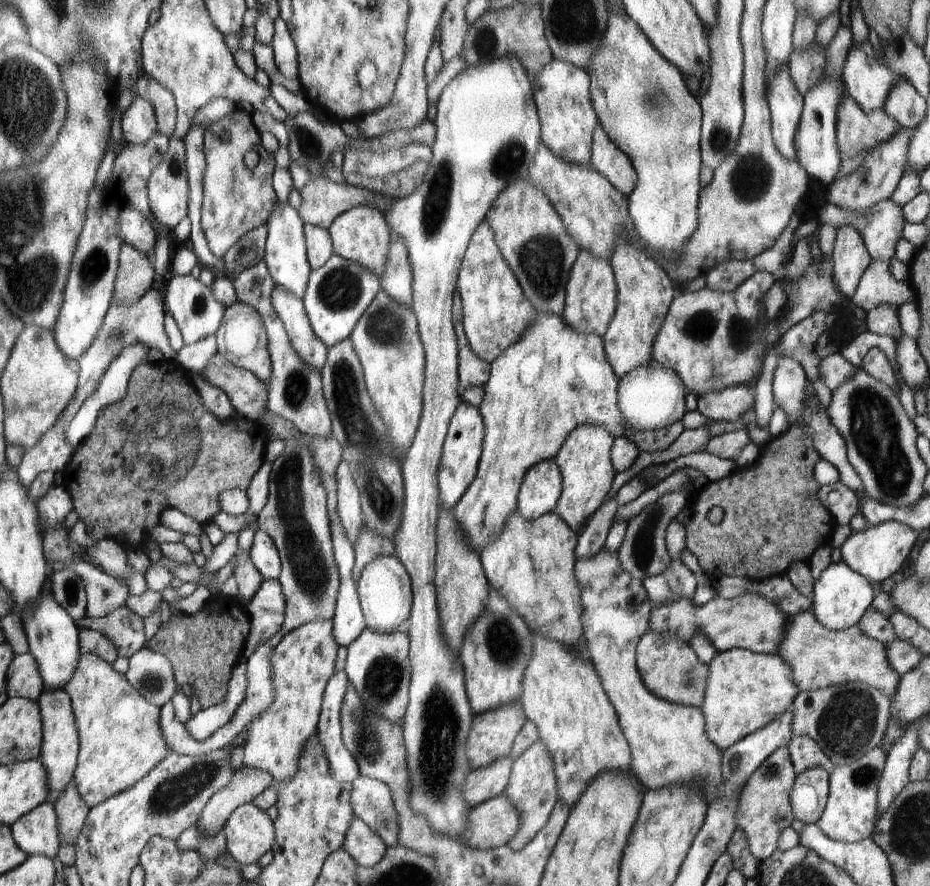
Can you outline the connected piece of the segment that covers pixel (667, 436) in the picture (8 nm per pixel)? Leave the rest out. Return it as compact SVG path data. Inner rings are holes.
M682 421L674 422L668 428L646 432L622 428L622 437L626 437L640 451L655 453L668 448L684 429Z

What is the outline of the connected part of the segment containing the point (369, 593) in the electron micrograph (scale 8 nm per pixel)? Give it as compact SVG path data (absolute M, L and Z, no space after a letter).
M378 556L366 564L356 583L358 600L365 616L367 628L390 634L408 620L412 608L412 585L404 565L394 556Z

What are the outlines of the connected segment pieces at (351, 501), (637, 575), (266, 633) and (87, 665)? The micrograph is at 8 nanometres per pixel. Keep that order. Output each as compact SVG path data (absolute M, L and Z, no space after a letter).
M340 460L339 467L336 469L336 480L338 516L348 540L354 543L362 530L365 517L361 508L359 488L352 476L350 466L344 460Z
M684 488L680 492L668 492L668 494L656 498L652 504L644 506L644 510L638 512L632 520L628 520L624 542L616 552L622 568L632 574L636 580L643 581L646 578L658 576L670 566L671 556L668 554L665 544L666 529L686 506L692 492L692 489L690 491L684 490Z
M263 580L254 598L243 606L251 624L243 655L250 658L258 644L270 640L285 621L285 596L279 580Z
M81 654L78 658L78 668L66 684L65 691L70 696L70 708L80 738L80 750L73 776L74 788L78 790L78 796L86 802L88 810L96 808L98 804L106 802L118 793L130 790L171 753L160 728L160 708L150 704L123 674L118 674L112 665L100 656Z

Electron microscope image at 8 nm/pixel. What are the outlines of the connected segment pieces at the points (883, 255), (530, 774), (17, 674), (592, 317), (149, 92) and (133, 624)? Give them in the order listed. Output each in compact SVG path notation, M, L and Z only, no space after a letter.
M892 198L882 200L882 202L876 203L876 206L870 206L868 210L864 208L862 212L854 212L854 210L844 210L844 208L838 208L834 204L824 202L818 208L815 219L821 224L826 222L827 224L845 223L848 222L854 226L860 236L862 236L862 242L866 246L866 252L870 254L872 262L874 260L882 260L882 262L890 262L894 258L896 252L896 246L900 239L903 238L904 226L906 226L906 220L904 218L904 212L902 212L902 206L894 204Z
M536 741L526 752L523 752L516 760L513 760L512 770L508 784L502 794L514 804L514 808L520 814L520 824L512 840L508 840L506 846L514 852L522 850L538 831L548 822L548 817L553 811L558 800L556 788L556 776L554 776L554 764L550 760L550 752L542 742Z
M28 653L15 655L6 671L6 696L38 700L44 684L34 656Z
M586 250L581 251L569 274L562 318L570 328L574 328L582 336L588 336L590 332L594 332L596 336L603 338L616 310L618 294L616 287L611 263L602 258L594 258L594 254Z
M149 74L139 75L135 84L137 96L146 98L156 114L157 131L172 137L177 119L177 106L174 95L168 92L158 80Z
M126 607L118 608L102 618L82 616L74 619L78 628L94 630L106 636L106 640L110 640L116 646L118 658L130 658L145 646L142 621L143 617Z

